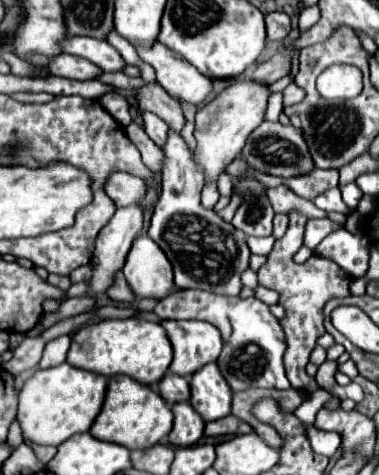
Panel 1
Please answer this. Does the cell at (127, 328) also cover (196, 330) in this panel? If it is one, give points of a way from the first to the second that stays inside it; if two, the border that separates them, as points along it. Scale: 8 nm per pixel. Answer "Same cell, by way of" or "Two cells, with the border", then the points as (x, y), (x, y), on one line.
Two cells, with the border (161, 322), (161, 325), (167, 330), (167, 335), (171, 340), (174, 351), (174, 359), (169, 367), (169, 372)

